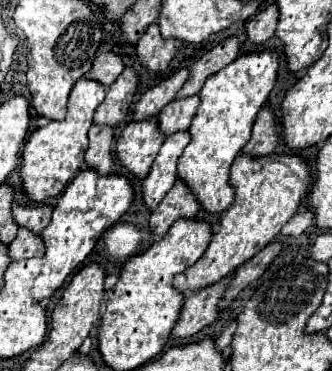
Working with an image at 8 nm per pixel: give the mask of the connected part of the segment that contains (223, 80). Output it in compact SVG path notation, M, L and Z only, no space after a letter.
M275 49L253 51L237 57L219 73L211 75L199 93L201 105L189 127L191 143L179 157L177 173L179 179L191 185L189 189L209 213L221 213L235 199L235 191L229 183L231 161L235 161L235 157L243 151L243 145L247 145L251 137L251 125L277 83L277 71L279 53Z

